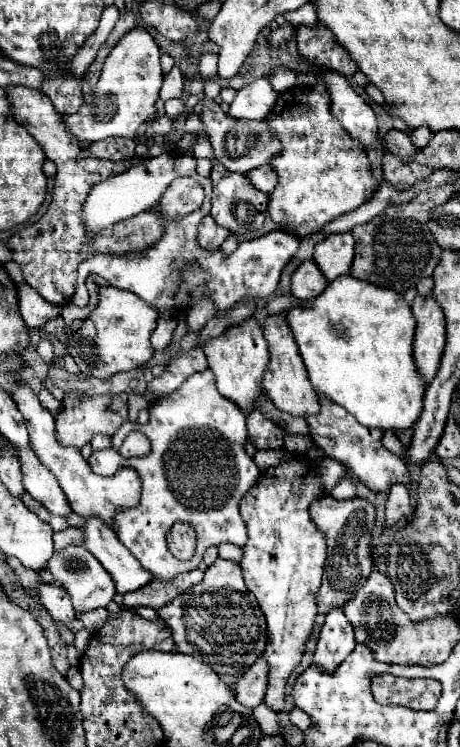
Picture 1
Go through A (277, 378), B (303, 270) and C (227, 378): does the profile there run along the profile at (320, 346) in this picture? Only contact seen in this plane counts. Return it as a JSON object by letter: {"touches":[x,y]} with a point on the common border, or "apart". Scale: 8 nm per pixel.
{"A":{"touches":[300,356]},"B":{"touches":[319,294]},"C":"apart"}

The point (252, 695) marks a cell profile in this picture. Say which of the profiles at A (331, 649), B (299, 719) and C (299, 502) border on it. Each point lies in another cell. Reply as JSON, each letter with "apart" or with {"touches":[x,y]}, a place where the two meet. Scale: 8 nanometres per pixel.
{"A":"apart","B":"apart","C":{"touches":[268,676]}}

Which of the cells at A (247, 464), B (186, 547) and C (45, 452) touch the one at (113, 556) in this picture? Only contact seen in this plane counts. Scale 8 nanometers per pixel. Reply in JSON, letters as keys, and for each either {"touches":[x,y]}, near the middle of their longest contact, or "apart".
{"A":{"touches":[130,552]},"B":"apart","C":{"touches":[99,516]}}

